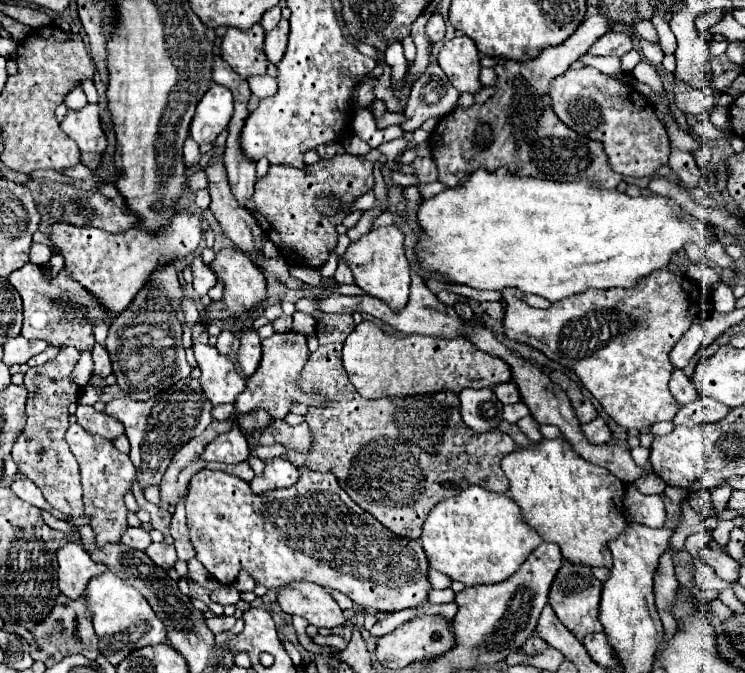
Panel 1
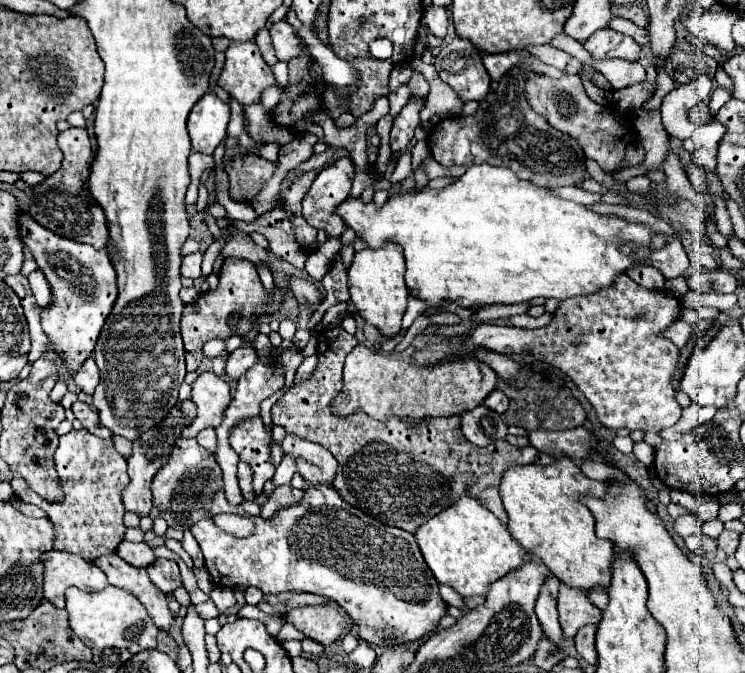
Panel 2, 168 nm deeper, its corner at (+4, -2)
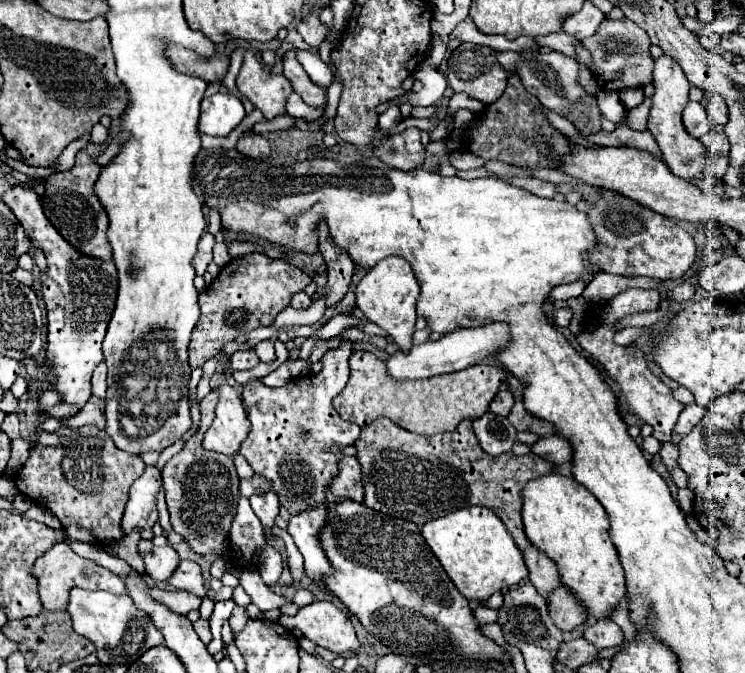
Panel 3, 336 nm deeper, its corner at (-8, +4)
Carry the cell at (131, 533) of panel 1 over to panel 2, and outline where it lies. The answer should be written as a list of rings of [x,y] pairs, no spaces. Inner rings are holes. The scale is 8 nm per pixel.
[[[124,540],[124,542],[120,542],[116,554],[134,568],[148,568],[156,560],[152,548],[148,544],[144,544],[144,542],[134,544],[134,542]]]

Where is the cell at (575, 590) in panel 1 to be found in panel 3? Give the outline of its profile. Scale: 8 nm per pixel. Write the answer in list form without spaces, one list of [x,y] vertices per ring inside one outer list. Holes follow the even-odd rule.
[[[560,586],[552,592],[548,608],[554,624],[562,630],[574,630],[582,626],[588,618],[588,610],[580,604],[580,600],[576,600],[568,586]]]

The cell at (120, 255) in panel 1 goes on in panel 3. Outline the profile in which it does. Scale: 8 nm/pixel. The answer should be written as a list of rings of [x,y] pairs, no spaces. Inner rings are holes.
[[[14,186],[4,194],[4,202],[20,220],[30,242],[40,248],[48,260],[48,270],[42,274],[42,296],[48,312],[48,348],[44,364],[54,376],[54,388],[64,396],[64,402],[82,408],[92,396],[92,372],[102,362],[102,340],[116,304],[118,270],[112,260],[96,260],[72,248],[48,222],[32,188]]]

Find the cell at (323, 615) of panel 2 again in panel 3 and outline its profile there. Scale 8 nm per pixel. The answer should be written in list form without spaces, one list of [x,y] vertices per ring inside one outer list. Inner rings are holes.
[[[330,600],[312,602],[300,608],[296,616],[280,616],[278,622],[288,630],[302,630],[306,638],[336,654],[354,652],[360,646],[348,614]]]

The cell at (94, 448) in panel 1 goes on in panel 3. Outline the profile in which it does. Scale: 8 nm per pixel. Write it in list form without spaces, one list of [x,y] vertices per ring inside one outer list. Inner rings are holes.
[[[82,426],[76,434],[66,436],[60,440],[58,446],[36,446],[30,450],[30,458],[24,464],[22,470],[16,472],[14,484],[16,488],[32,498],[34,502],[46,506],[56,514],[56,518],[62,522],[62,528],[66,530],[70,540],[86,542],[86,544],[110,544],[120,538],[124,538],[122,530],[122,514],[128,500],[128,488],[130,484],[142,476],[146,464],[140,456],[132,456],[120,448],[116,448],[106,432],[100,432],[96,426]]]

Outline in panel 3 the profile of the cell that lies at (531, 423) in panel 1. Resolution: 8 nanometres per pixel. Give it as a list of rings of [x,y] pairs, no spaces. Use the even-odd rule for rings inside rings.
[[[554,434],[554,436],[548,436],[548,438],[540,438],[534,448],[532,448],[534,454],[538,454],[540,458],[544,460],[550,460],[554,464],[562,464],[562,462],[568,462],[572,460],[572,444],[560,436],[560,434]]]

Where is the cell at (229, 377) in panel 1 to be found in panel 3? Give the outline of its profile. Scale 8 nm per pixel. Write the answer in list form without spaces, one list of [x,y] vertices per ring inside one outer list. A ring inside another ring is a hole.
[[[220,384],[212,392],[218,394],[216,418],[206,430],[202,446],[206,450],[216,450],[226,456],[232,456],[238,452],[242,440],[248,436],[250,420],[244,412],[240,392],[234,386]]]

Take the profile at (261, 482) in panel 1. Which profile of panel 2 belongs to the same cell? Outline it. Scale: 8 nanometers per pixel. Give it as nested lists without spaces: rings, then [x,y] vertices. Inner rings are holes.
[[[288,484],[276,488],[276,490],[272,492],[270,500],[262,506],[262,516],[264,516],[264,520],[266,520],[266,522],[272,522],[272,516],[274,516],[278,510],[282,510],[282,508],[286,508],[286,506],[292,506],[292,504],[298,504],[298,502],[302,500],[302,496],[304,496],[302,490],[290,488]]]

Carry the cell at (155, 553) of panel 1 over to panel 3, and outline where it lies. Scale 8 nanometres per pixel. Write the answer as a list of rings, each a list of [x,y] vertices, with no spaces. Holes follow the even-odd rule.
[[[180,560],[176,572],[168,578],[168,584],[172,584],[178,590],[186,590],[192,592],[196,596],[206,596],[206,586],[204,586],[204,578],[200,572],[200,566],[192,560]]]

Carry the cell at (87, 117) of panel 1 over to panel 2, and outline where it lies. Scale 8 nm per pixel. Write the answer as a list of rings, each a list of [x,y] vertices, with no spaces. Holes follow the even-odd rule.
[[[68,128],[58,136],[60,150],[64,154],[62,168],[48,176],[42,184],[36,184],[32,188],[32,200],[28,214],[50,232],[74,240],[74,242],[86,242],[90,246],[96,246],[96,250],[102,250],[108,242],[108,226],[104,218],[104,210],[98,206],[98,202],[88,194],[88,174],[92,166],[92,144],[88,138],[86,128]]]

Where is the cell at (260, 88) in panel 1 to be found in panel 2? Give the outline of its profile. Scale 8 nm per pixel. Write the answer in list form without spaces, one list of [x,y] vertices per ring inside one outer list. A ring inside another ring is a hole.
[[[272,86],[272,88],[264,90],[262,106],[264,106],[266,110],[272,110],[276,104],[280,104],[280,100],[282,100],[282,94],[284,94],[284,88],[280,88],[280,86]]]

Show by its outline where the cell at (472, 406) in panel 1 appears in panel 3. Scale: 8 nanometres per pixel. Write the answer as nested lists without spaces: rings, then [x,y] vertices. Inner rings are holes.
[[[486,412],[484,416],[476,418],[472,428],[478,436],[482,450],[492,456],[508,452],[516,438],[516,428],[512,428],[510,420],[504,416],[496,416],[492,412]]]

